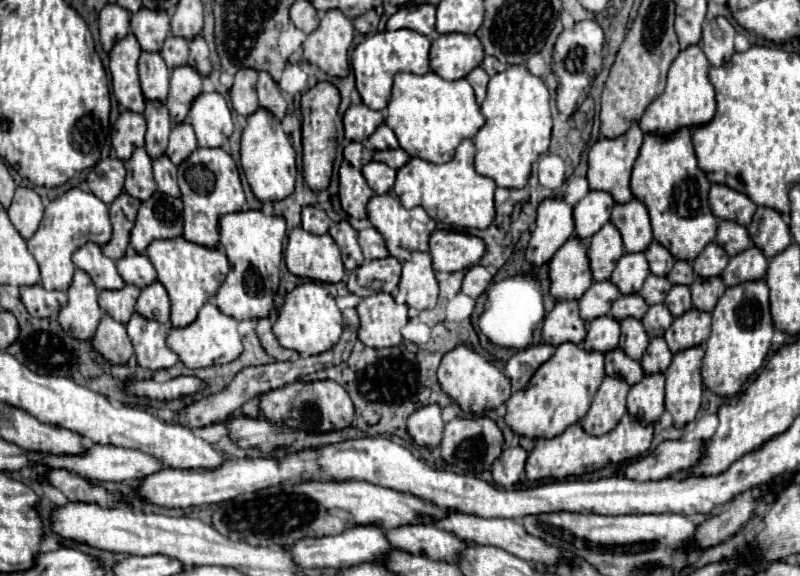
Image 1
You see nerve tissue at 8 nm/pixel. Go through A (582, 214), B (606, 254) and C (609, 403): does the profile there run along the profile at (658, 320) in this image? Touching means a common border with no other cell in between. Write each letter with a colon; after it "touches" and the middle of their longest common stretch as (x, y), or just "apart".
A: apart
B: apart
C: apart

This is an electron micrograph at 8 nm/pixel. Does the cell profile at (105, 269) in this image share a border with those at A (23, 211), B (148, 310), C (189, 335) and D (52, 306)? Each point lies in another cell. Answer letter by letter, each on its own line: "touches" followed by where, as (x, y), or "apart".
A: apart
B: apart
C: apart
D: apart

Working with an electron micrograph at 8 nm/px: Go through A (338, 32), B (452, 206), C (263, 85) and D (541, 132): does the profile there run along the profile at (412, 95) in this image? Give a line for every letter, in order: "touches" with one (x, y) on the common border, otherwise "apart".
A: apart
B: touches (440, 163)
C: apart
D: touches (484, 118)

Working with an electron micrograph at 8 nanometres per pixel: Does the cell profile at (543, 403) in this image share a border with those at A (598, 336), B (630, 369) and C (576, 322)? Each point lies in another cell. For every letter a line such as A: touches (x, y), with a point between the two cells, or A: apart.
A: touches (591, 350)
B: touches (604, 364)
C: touches (569, 340)

